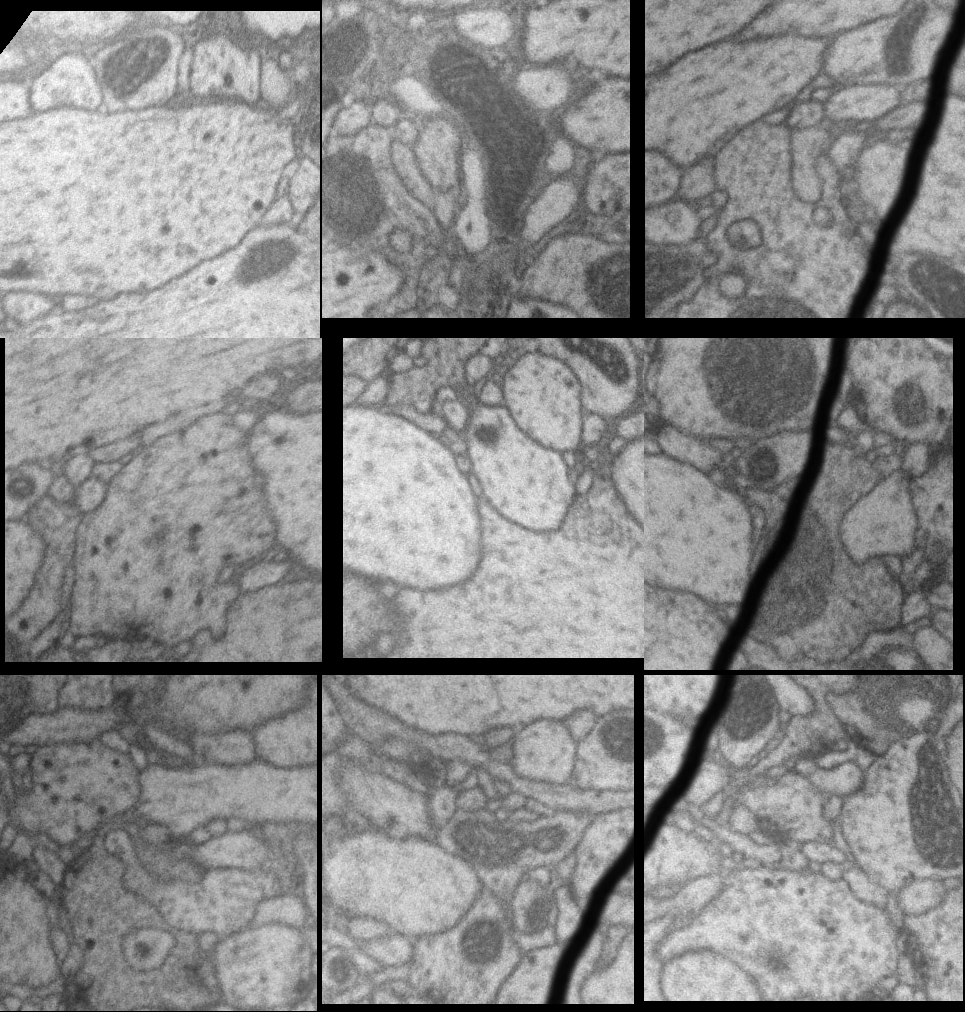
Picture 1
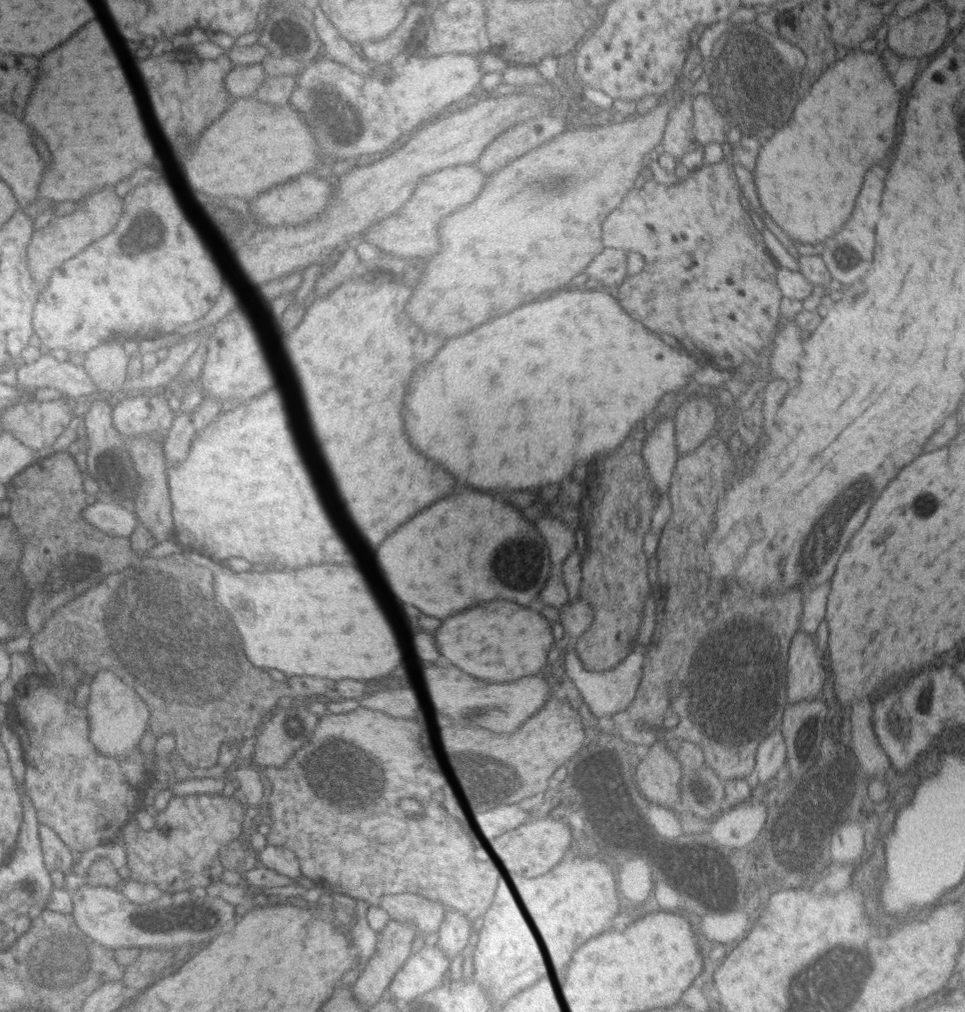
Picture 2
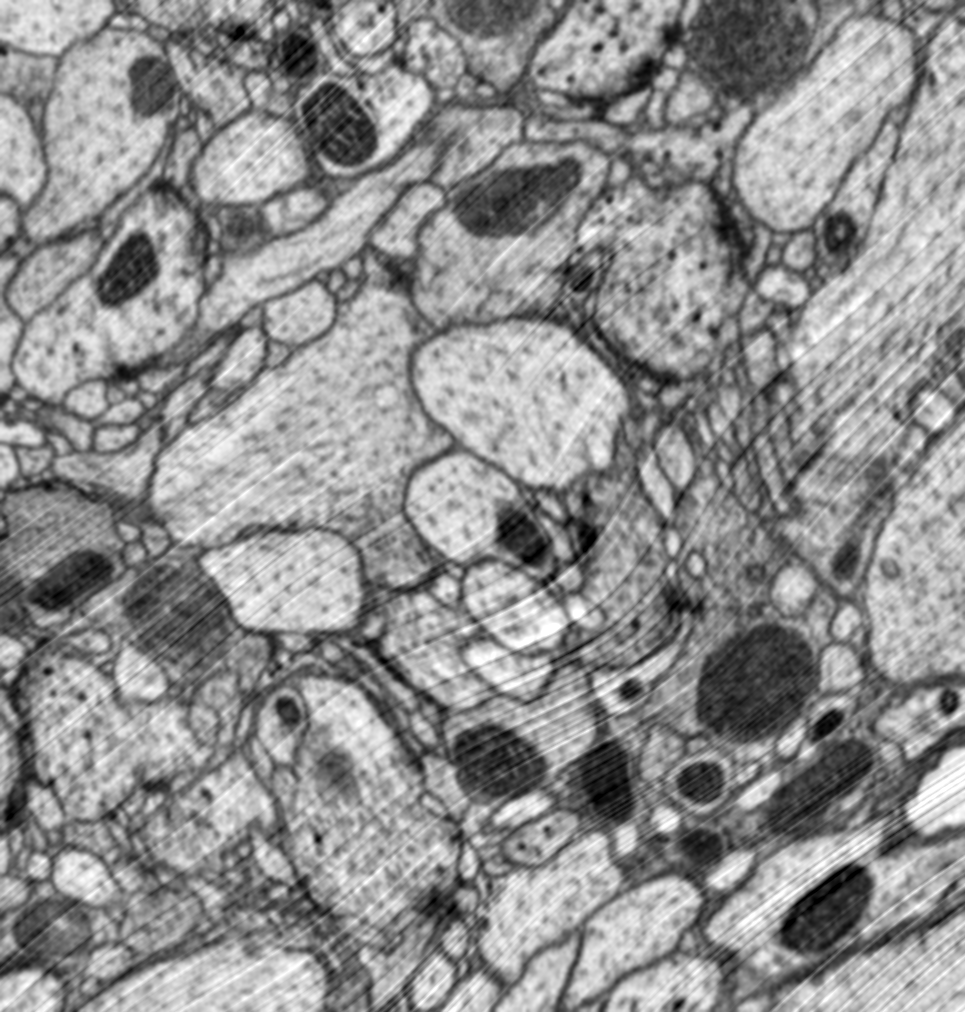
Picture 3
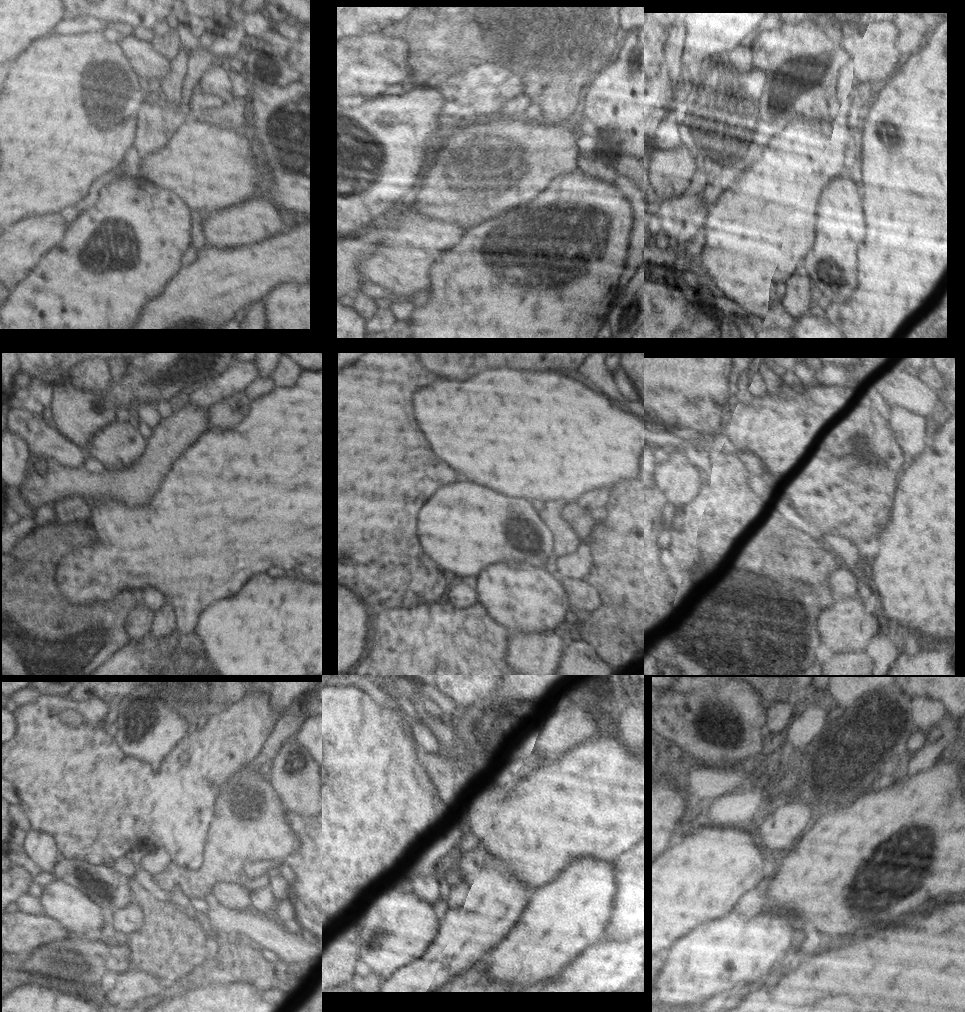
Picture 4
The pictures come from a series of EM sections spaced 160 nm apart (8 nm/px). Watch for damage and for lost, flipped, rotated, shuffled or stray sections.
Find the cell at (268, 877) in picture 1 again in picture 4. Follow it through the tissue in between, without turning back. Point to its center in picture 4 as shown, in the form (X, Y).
(478, 91)

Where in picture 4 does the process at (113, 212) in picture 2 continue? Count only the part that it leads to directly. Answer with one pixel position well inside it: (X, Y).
(8, 259)

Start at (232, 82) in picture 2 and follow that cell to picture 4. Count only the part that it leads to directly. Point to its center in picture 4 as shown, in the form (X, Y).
(218, 82)

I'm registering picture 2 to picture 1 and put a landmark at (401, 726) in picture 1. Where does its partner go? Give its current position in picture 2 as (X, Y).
(366, 275)

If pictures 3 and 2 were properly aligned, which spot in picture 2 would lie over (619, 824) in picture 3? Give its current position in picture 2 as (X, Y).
(622, 832)

